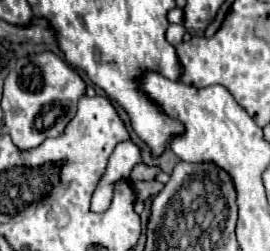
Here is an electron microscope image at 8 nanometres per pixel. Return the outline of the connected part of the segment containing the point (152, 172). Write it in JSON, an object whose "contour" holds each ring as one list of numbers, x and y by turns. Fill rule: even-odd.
{"contour":[[137,164,131,171,130,179,134,181,149,181,155,179,155,176,161,172,160,167,150,166,143,169,143,164]]}

